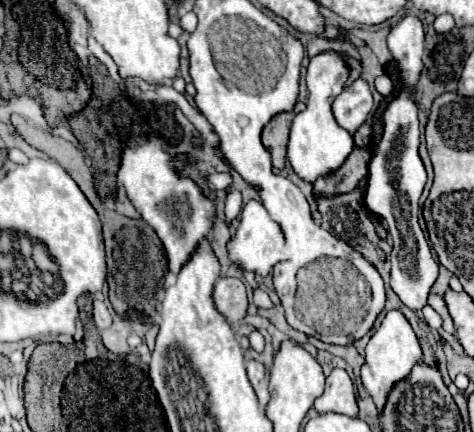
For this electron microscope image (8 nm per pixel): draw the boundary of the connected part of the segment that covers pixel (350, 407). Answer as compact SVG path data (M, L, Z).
M336 368L332 374L326 378L326 390L324 394L316 400L314 408L320 414L326 412L336 412L336 414L346 414L346 416L358 416L358 404L356 404L356 394L354 394L354 384L346 370Z

